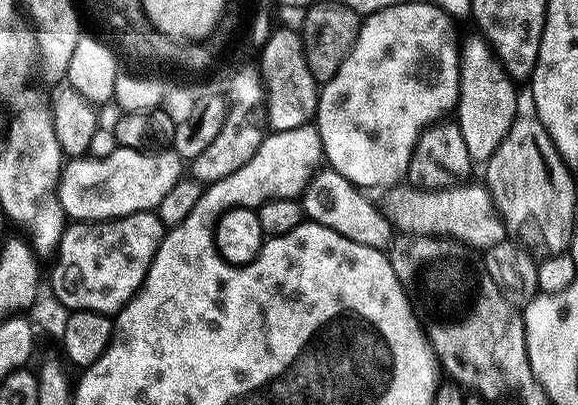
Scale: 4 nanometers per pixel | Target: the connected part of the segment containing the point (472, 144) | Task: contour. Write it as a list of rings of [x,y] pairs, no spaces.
[[[475,37],[468,38],[465,42],[463,39],[460,46],[458,121],[462,140],[466,140],[466,152],[470,152],[473,163],[487,164],[518,117],[517,83],[505,72],[503,64],[497,60],[496,53],[483,37]]]

